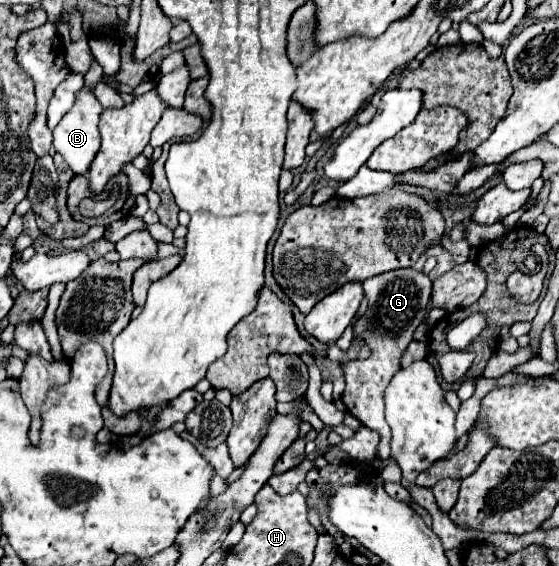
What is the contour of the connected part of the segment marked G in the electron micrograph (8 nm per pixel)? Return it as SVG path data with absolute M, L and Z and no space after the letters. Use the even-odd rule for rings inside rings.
M405 268L405 270L395 270L395 272L387 272L383 276L365 280L363 290L365 290L365 298L367 298L367 312L365 312L365 316L359 316L353 322L353 336L361 338L365 342L365 346L369 346L371 354L365 360L343 360L339 364L343 370L343 378L347 382L341 400L351 416L355 416L363 426L379 432L381 444L377 446L377 458L387 460L391 456L389 454L391 430L387 428L387 422L383 416L383 408L385 408L383 392L385 392L389 380L401 368L401 356L407 350L409 342L413 340L417 326L423 320L427 320L427 308L429 308L429 298L431 298L431 280L423 272Z

